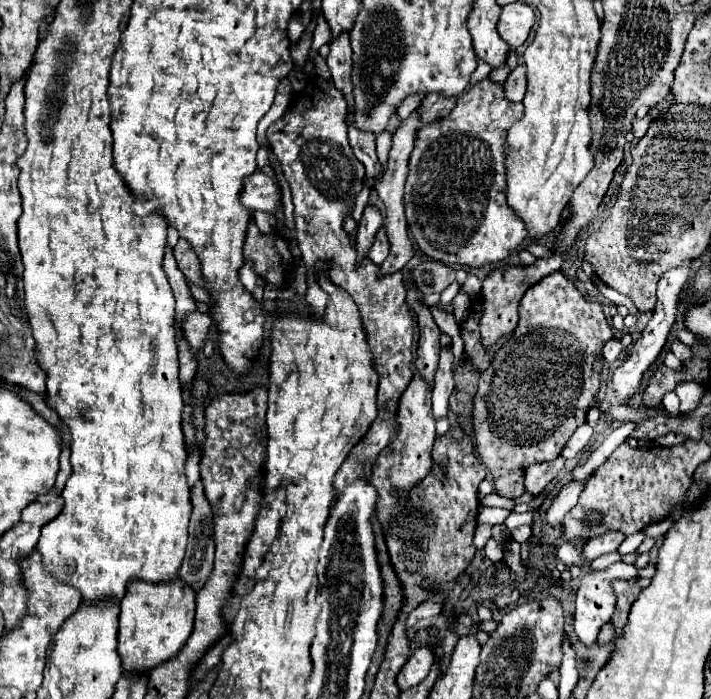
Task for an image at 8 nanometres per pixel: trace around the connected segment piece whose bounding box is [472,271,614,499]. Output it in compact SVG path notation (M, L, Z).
M552 273L532 285L520 301L520 321L508 343L504 343L490 367L480 375L480 387L474 395L472 425L476 431L476 451L494 477L498 495L516 499L524 493L524 469L532 463L554 461L572 433L586 423L586 413L600 389L600 373L594 371L596 359L602 359L602 347L612 339L612 327L598 303L588 303L582 293L560 273Z

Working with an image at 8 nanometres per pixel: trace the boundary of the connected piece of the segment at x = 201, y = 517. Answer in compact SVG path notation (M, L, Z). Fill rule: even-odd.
M202 481L190 487L190 501L192 517L188 529L188 545L184 561L178 569L178 577L184 579L194 591L200 591L214 567L214 521Z

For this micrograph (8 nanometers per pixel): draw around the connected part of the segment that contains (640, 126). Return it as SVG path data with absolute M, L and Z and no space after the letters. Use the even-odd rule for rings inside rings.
M646 115L644 119L632 119L632 133L634 133L634 137L636 139L640 139L640 137L644 137L644 133L646 133L646 129L648 129L648 125L650 125L650 115Z

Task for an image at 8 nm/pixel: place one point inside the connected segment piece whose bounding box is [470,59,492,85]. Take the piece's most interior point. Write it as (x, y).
(483, 70)

